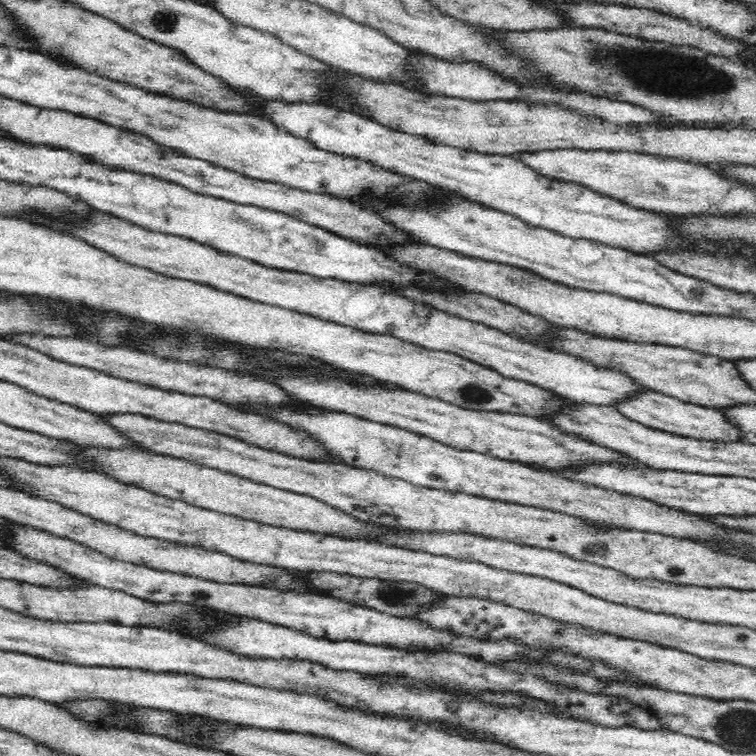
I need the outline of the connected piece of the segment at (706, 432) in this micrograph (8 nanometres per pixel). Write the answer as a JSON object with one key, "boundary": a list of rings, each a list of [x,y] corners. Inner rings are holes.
{"boundary":[[[646,390],[640,396],[630,398],[628,402],[619,404],[616,408],[623,416],[634,420],[634,422],[659,431],[669,432],[670,434],[710,442],[740,442],[740,440],[744,440],[744,431],[738,427],[737,422],[731,420],[720,409],[687,403],[679,398],[668,396],[658,391]]]}

